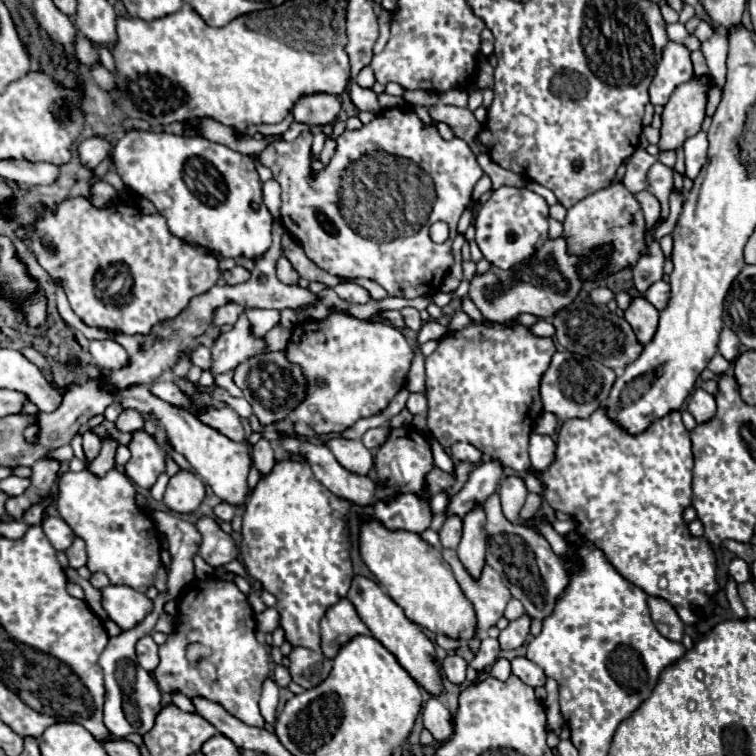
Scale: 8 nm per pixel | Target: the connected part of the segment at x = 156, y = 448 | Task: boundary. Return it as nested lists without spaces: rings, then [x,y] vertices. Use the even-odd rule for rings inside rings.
[[[144,429],[132,431],[132,441],[128,443],[132,453],[130,461],[124,465],[126,475],[142,489],[150,489],[156,477],[166,469],[166,447],[148,435]]]

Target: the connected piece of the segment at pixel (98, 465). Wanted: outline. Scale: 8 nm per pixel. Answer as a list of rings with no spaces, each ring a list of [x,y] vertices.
[[[112,439],[102,441],[102,451],[98,453],[98,457],[88,463],[88,471],[94,473],[96,477],[104,477],[112,467],[114,467],[114,451],[116,451],[116,443]]]

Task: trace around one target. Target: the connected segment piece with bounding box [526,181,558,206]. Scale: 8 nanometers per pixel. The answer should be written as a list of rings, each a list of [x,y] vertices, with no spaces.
[[[528,181],[526,187],[542,196],[549,206],[552,206],[558,202],[556,196],[552,193],[552,191],[550,191],[550,189],[536,183],[535,181]]]

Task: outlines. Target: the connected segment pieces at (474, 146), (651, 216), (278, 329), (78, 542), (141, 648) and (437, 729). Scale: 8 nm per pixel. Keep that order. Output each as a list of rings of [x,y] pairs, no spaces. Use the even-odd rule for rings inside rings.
[[[434,105],[430,107],[430,115],[434,121],[444,121],[452,127],[456,137],[462,137],[470,149],[480,155],[486,153],[486,149],[482,149],[482,145],[478,145],[476,135],[478,129],[482,129],[482,125],[476,121],[474,113],[468,107],[454,107],[454,105]]]
[[[642,191],[634,195],[640,203],[646,222],[646,232],[653,229],[654,224],[659,219],[661,206],[659,201],[648,191]]]
[[[274,325],[272,331],[266,333],[266,341],[270,341],[270,349],[266,351],[278,351],[278,349],[286,349],[288,341],[290,341],[290,335],[292,335],[292,329],[284,327],[284,325]]]
[[[76,537],[74,543],[66,549],[66,557],[70,561],[70,567],[74,567],[74,569],[86,565],[86,545],[80,537]]]
[[[144,635],[138,639],[136,643],[136,655],[138,655],[138,663],[148,671],[152,673],[158,665],[158,645],[154,643],[152,635]]]
[[[430,697],[428,703],[422,709],[422,723],[432,733],[436,741],[448,741],[454,727],[452,727],[452,715],[444,707],[444,703],[438,697]]]

